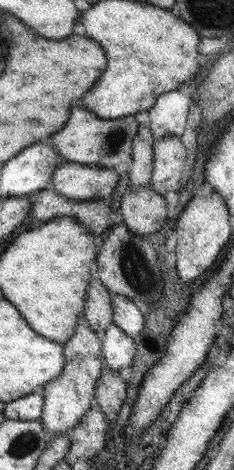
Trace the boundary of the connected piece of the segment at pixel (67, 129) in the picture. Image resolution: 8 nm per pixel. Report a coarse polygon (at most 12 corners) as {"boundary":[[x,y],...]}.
{"boundary":[[73,107],[53,147],[65,162],[131,163],[135,116]]}

